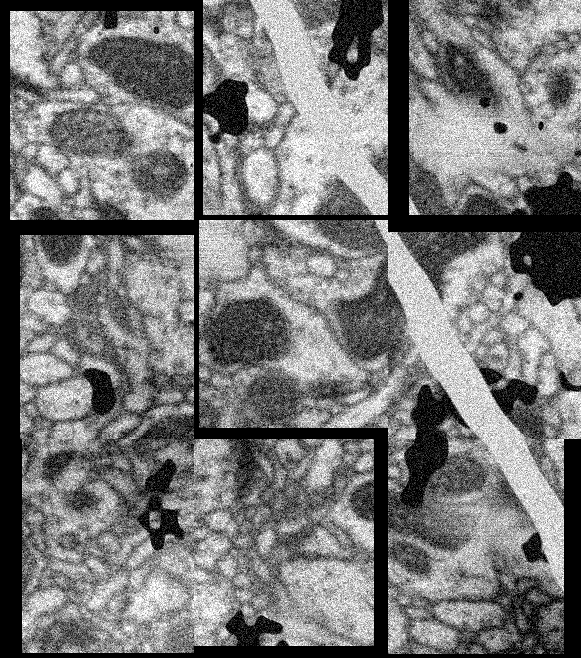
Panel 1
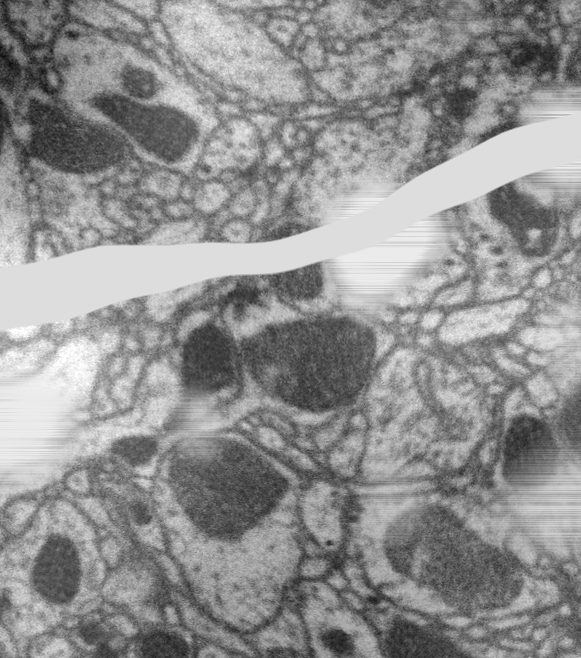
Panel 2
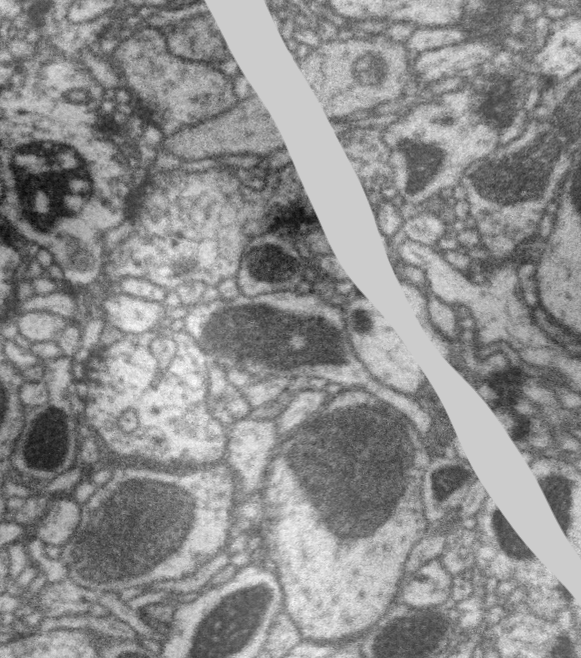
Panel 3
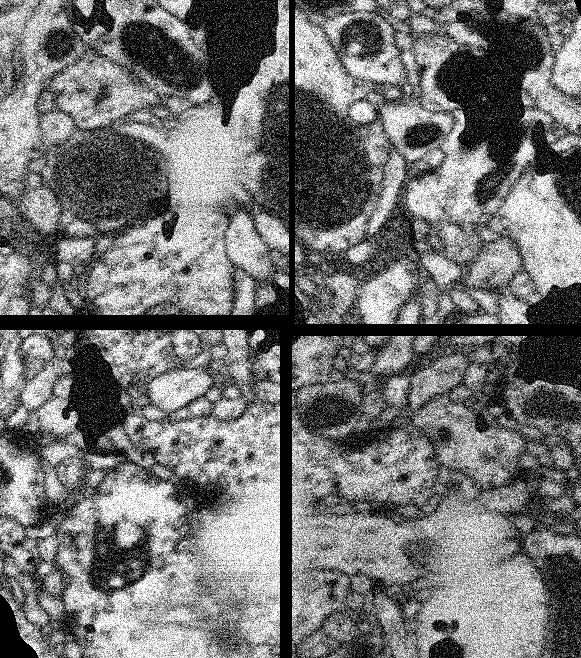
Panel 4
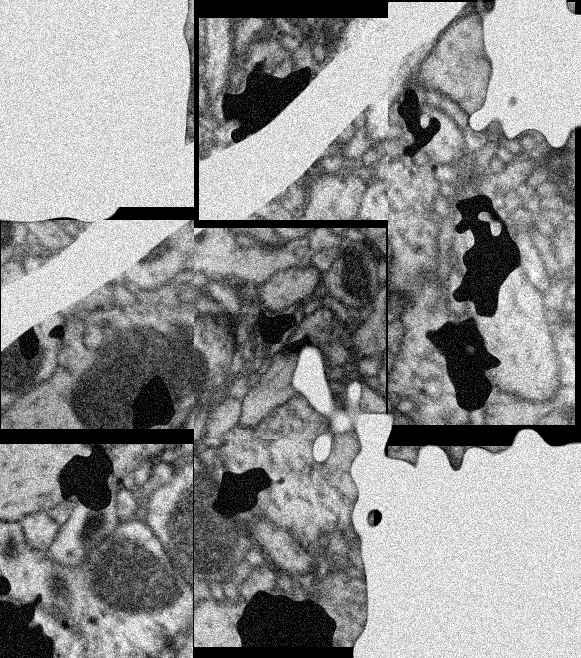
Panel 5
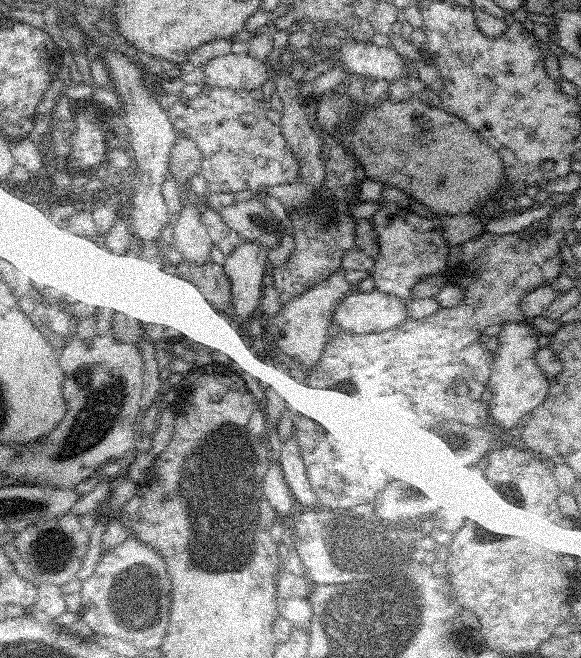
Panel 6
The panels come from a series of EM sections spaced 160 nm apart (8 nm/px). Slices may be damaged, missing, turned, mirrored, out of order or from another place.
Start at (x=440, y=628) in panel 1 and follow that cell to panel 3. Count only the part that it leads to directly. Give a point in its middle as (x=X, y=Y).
(x=422, y=40)

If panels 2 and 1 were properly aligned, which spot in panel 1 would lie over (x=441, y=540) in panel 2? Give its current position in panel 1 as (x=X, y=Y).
(x=142, y=176)

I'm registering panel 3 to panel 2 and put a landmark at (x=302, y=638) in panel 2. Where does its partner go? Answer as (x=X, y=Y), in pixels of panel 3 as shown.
(x=266, y=621)

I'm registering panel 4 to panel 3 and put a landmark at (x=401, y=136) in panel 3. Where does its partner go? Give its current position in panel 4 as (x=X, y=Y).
(x=440, y=478)

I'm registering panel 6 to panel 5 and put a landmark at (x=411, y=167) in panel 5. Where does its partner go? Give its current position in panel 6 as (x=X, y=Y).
(x=222, y=110)

